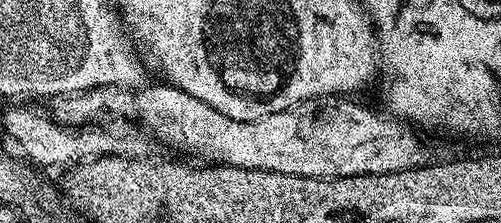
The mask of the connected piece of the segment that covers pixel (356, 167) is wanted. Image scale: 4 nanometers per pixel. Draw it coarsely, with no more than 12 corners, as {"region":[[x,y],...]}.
{"region":[[176,85],[69,93],[64,127],[106,109],[179,153],[298,177],[418,169],[408,122],[350,96],[256,121]]}

